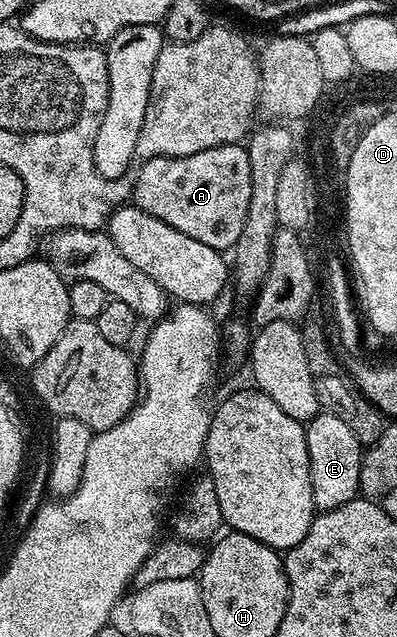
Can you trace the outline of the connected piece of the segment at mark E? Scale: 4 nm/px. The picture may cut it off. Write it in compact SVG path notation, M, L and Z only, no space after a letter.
M321 410L319 415L309 419L306 433L306 449L310 457L310 489L312 505L317 512L338 509L338 505L346 505L346 501L360 495L360 460L362 445L350 425L342 421L334 413Z

